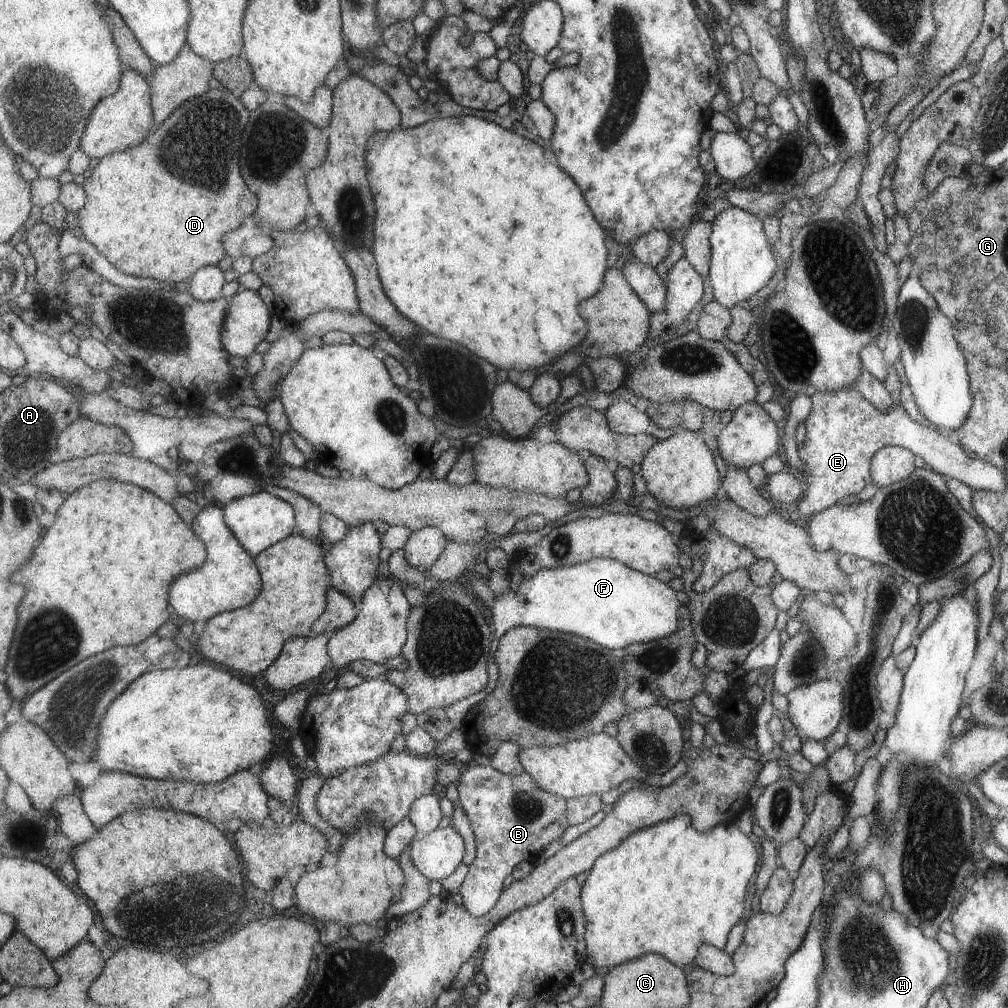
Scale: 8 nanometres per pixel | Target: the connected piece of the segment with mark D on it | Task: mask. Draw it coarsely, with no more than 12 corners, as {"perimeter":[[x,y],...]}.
{"perimeter":[[184,102],[94,163],[80,230],[120,272],[181,282],[255,214],[251,116]]}

